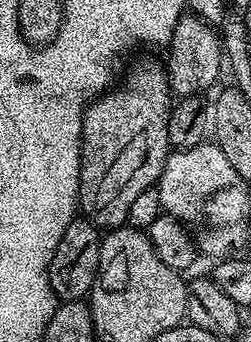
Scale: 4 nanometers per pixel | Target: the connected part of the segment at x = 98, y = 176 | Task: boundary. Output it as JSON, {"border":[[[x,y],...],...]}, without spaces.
{"border":[[[141,61],[126,71],[125,85],[119,85],[90,101],[81,120],[79,209],[84,220],[101,231],[120,229],[128,222],[131,203],[156,186],[171,152],[167,135],[171,90],[166,66]]]}

